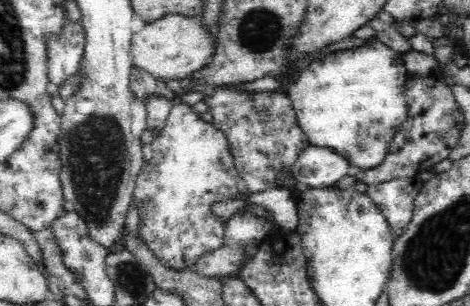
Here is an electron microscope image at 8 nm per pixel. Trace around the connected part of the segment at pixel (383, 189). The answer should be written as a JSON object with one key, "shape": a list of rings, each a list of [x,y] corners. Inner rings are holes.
{"shape":[[[416,176],[368,185],[366,193],[387,217],[394,237],[404,232],[405,226],[412,220],[413,200],[422,183]]]}

